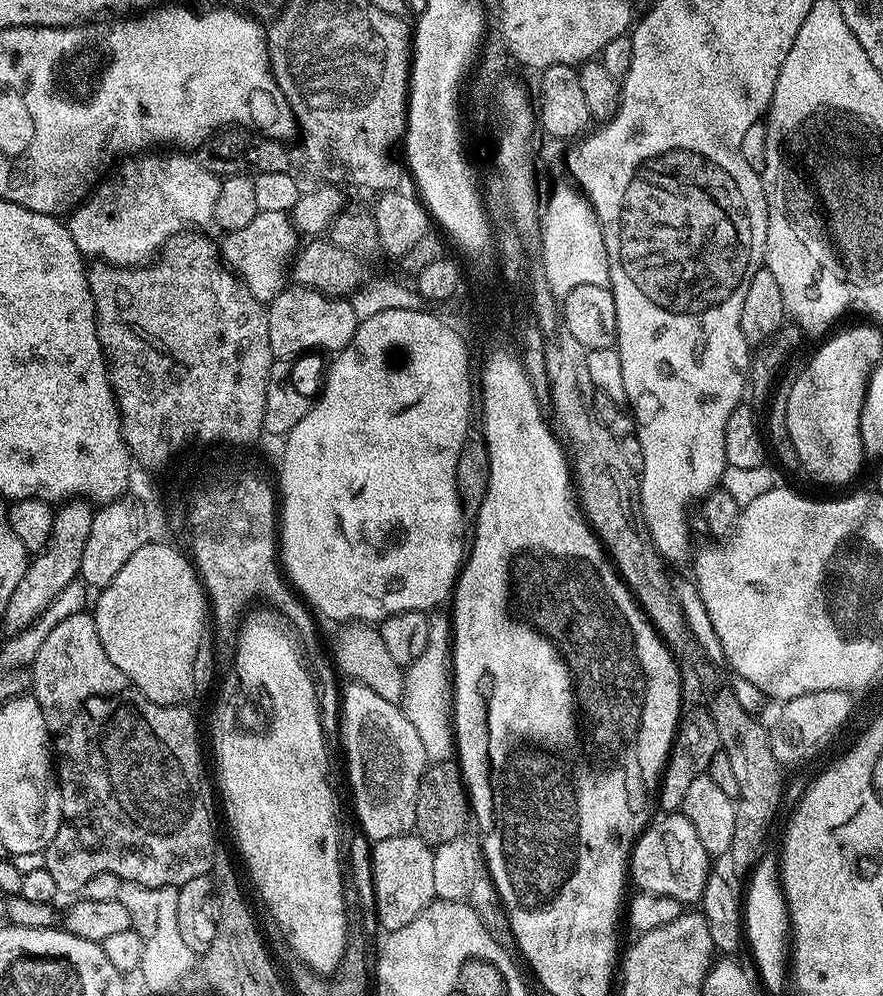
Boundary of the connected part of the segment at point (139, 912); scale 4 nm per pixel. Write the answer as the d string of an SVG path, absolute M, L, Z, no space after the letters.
M121 883L118 890L118 900L122 902L122 906L126 906L126 910L130 910L130 914L134 918L134 927L142 938L143 962L140 964L139 975L143 976L161 976L167 978L172 972L176 972L181 978L186 978L192 968L197 965L198 956L190 950L190 946L186 946L186 941L182 939L182 934L178 930L178 894L175 888L151 888L150 886L142 886L141 884Z

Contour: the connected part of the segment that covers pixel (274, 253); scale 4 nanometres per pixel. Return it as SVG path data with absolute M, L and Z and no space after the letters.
M259 212L250 226L227 233L218 247L225 265L239 276L248 293L258 301L271 302L285 287L284 276L286 280L292 257L298 251L296 236L298 229L292 225L289 213Z

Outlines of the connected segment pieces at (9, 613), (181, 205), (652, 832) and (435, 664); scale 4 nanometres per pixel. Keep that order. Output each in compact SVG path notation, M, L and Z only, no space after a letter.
M73 498L61 503L55 509L52 518L50 538L43 552L31 557L26 574L18 586L14 586L14 594L10 594L10 602L2 613L2 620L9 628L9 633L23 632L62 594L68 584L79 577L82 566L82 550L86 550L86 538L90 538L90 522L94 508L87 499Z
M148 150L145 151L143 154L137 154L131 158L125 159L123 162L117 163L115 165L114 170L109 171L107 175L101 179L100 183L96 185L95 188L92 189L87 201L80 205L79 208L73 208L70 215L67 217L66 223L68 225L68 229L70 230L70 234L74 238L74 246L78 246L78 250L80 251L80 255L85 258L91 258L93 261L96 262L103 262L106 264L115 264L117 268L139 268L141 266L147 265L149 262L155 261L157 259L158 253L163 249L164 245L168 243L169 240L172 239L173 236L181 235L185 230L191 229L193 226L200 226L196 224L209 224L211 225L213 223L212 215L214 214L214 202L218 202L218 190L220 189L220 182L221 177L215 176L214 173L208 172L204 169L202 166L202 162L197 158L195 155L189 154L187 151L184 150L172 150L176 152L172 152L169 154L169 156L163 156L162 153L160 153L160 150Z
M664 814L659 818L660 821L657 819L649 823L632 845L631 883L633 880L639 891L669 896L684 906L695 905L710 875L710 857L706 846L702 846L694 826L690 826L683 814Z
M436 610L429 615L428 626L430 638L426 642L426 650L414 661L407 665L404 673L404 699L402 707L410 718L414 730L418 730L418 738L422 738L422 750L426 750L429 761L447 760L454 752L454 692L450 687L450 641L452 625L443 611Z

